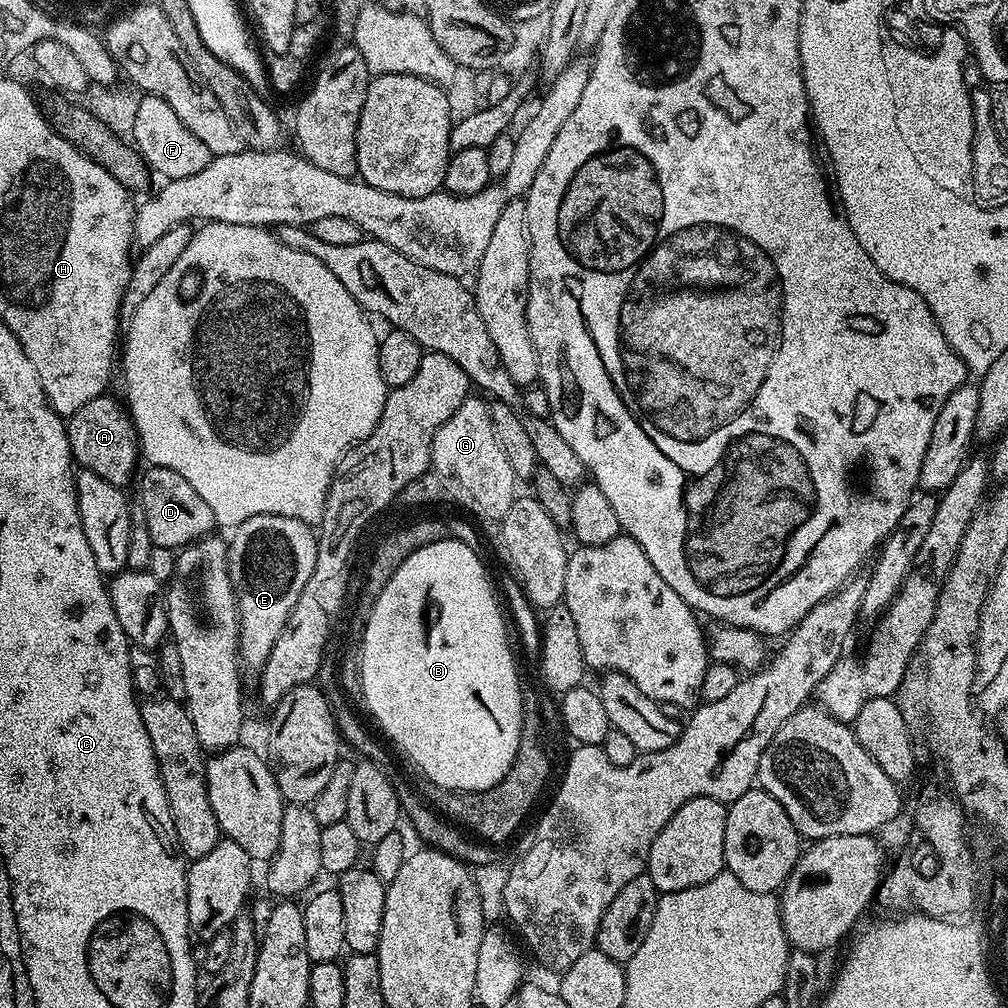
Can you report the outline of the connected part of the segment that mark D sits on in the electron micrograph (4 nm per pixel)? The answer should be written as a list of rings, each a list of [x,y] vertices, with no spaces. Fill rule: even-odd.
[[[155,466],[140,480],[140,500],[138,506],[144,512],[144,521],[150,530],[150,538],[157,549],[183,549],[195,540],[203,540],[217,527],[214,514],[205,500],[195,492],[194,486],[182,478],[182,474],[174,474],[174,470],[166,470]]]

